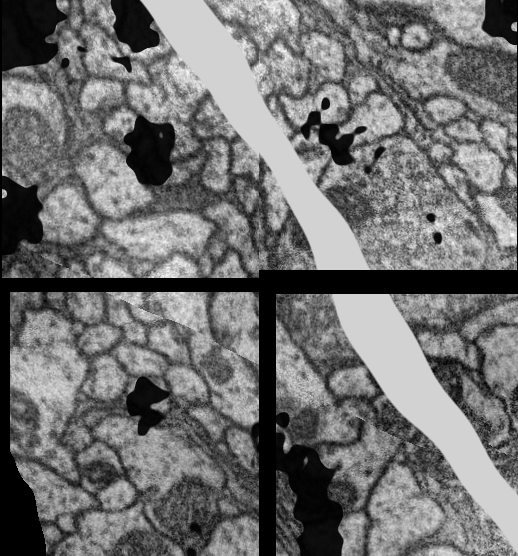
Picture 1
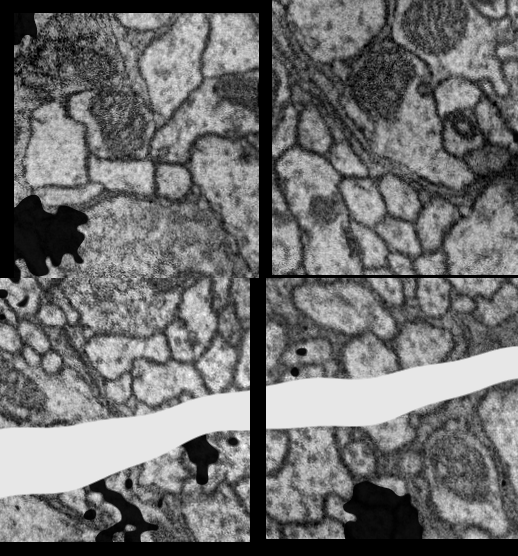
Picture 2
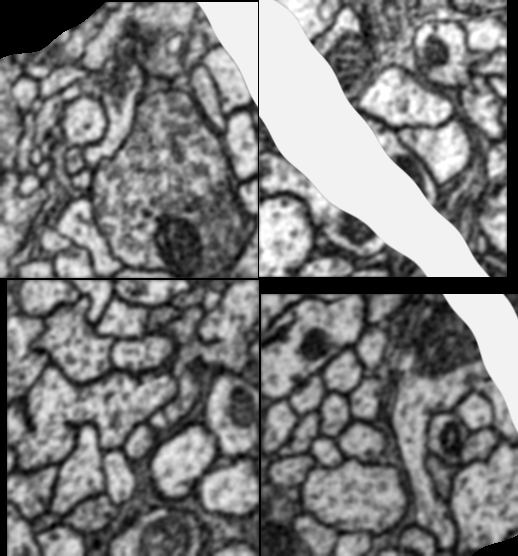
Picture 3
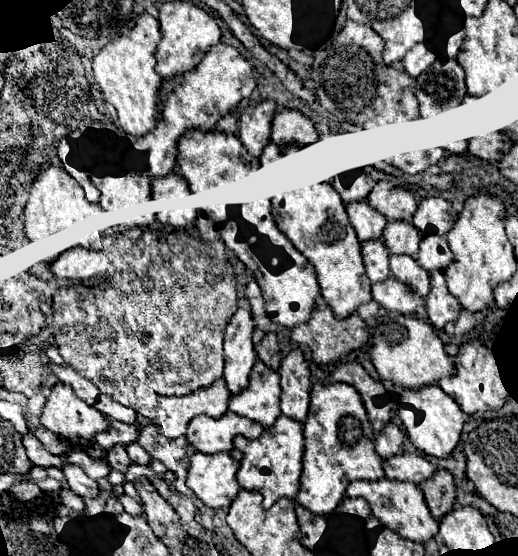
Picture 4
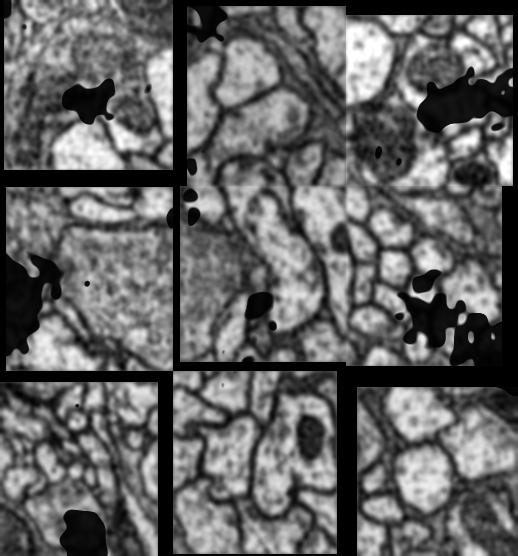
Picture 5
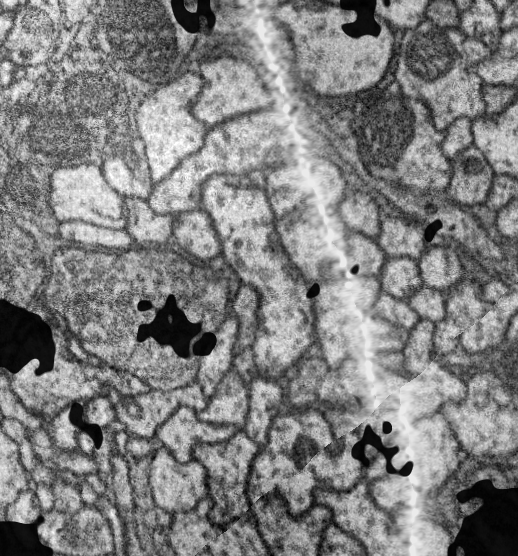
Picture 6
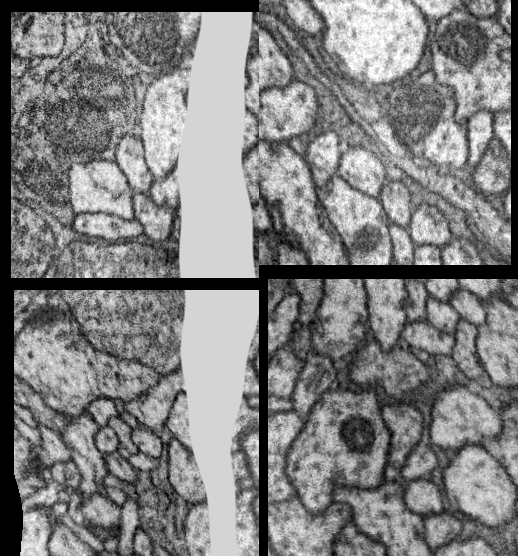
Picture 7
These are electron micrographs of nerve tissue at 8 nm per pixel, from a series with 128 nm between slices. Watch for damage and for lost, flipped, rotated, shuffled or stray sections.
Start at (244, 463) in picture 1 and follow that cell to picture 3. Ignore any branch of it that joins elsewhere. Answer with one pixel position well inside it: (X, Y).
(385, 298)

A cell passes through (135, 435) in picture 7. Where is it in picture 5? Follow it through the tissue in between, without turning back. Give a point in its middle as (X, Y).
(134, 438)

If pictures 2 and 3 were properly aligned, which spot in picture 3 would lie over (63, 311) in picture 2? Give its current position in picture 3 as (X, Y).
(87, 163)

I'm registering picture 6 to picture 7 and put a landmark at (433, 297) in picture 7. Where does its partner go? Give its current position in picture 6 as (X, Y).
(391, 297)

